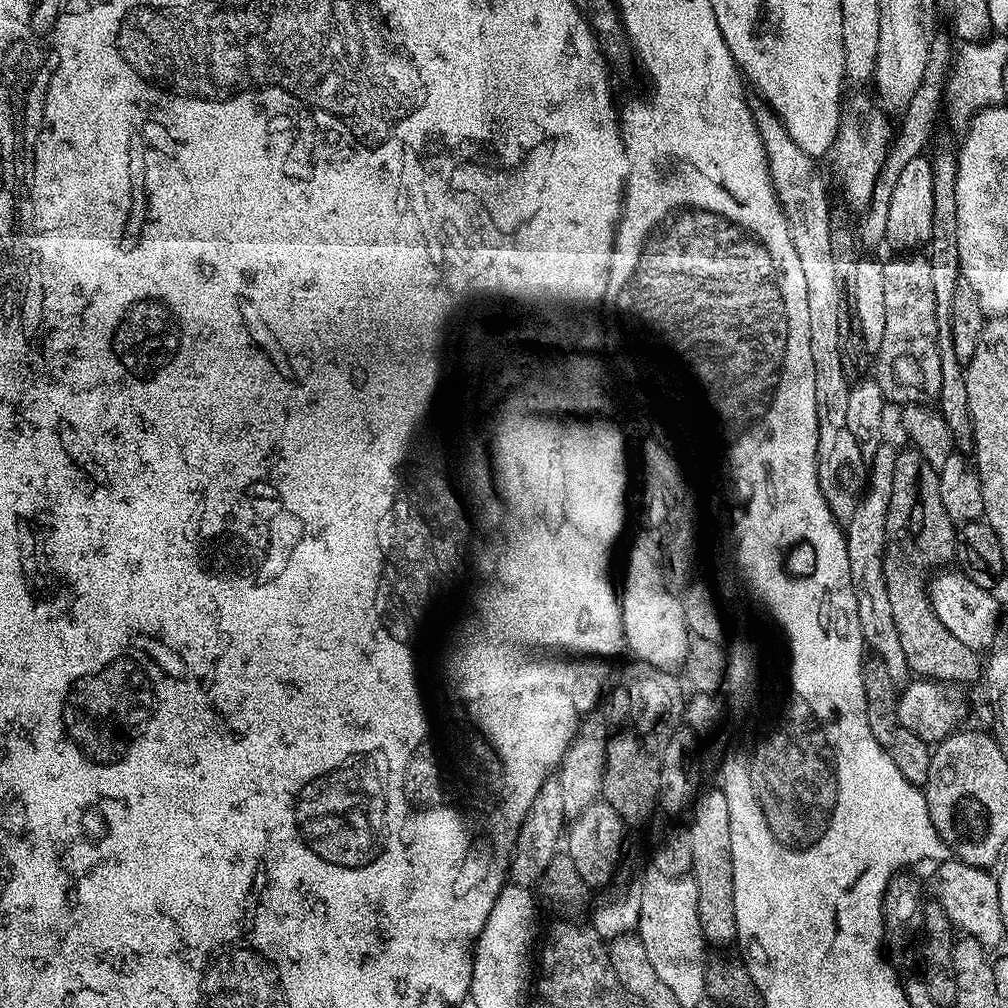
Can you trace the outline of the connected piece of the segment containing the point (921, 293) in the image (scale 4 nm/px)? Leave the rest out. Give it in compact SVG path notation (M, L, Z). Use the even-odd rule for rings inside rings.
M906 254L896 258L898 259L883 263L886 325L882 343L874 354L874 379L878 382L885 401L894 401L898 406L924 404L939 397L942 382L934 277L925 255Z

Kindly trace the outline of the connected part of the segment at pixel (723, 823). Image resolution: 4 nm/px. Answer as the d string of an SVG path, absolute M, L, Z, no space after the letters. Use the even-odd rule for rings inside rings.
M722 790L705 791L699 797L695 807L696 822L690 827L692 845L694 846L694 862L691 875L698 886L698 918L702 922L702 934L709 945L728 944L737 939L736 919L734 918L734 862L732 861L732 843L730 842L731 820L730 802Z

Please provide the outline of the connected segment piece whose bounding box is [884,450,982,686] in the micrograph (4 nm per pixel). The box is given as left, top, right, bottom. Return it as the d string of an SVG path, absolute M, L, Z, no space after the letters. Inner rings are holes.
M915 450L901 451L892 475L892 493L888 507L888 535L897 544L896 561L887 565L884 581L894 610L894 624L907 652L908 664L917 677L937 682L972 684L982 676L982 656L977 649L950 634L935 613L929 596L931 568L940 570L947 560L958 556L956 534L958 526L942 506L940 474L922 454ZM981 656L981 660L980 660ZM957 680L957 681L956 681Z

